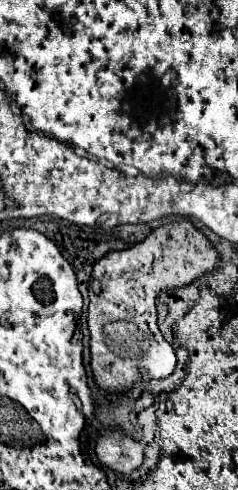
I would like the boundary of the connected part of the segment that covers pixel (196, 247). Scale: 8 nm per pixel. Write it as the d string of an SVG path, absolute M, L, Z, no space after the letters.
M174 221L154 229L142 243L104 255L90 277L88 327L92 373L96 385L112 397L122 397L136 383L166 379L176 367L174 347L164 341L156 325L154 299L168 289L178 289L218 265L212 243L190 223Z

